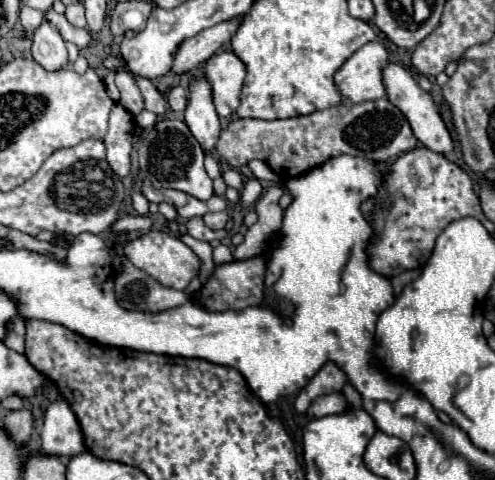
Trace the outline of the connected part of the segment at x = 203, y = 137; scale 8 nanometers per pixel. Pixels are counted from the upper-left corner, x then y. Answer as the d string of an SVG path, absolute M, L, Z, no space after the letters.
M204 78L190 84L190 98L186 106L186 124L202 150L210 154L220 134L220 118L212 104L212 90Z

